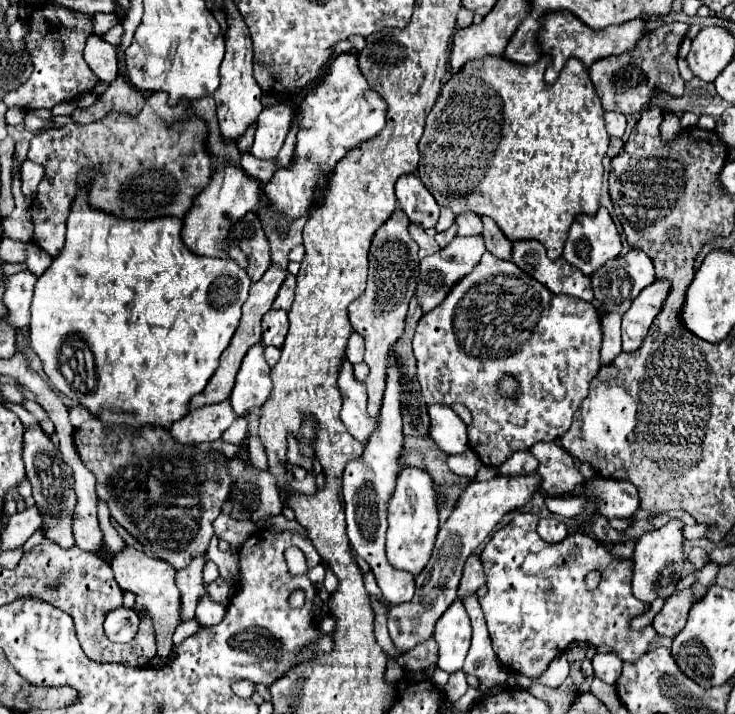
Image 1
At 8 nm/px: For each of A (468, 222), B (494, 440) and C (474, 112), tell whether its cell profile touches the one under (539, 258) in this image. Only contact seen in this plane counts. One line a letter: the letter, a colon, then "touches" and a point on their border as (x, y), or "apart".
A: apart
B: touches (546, 286)
C: touches (542, 243)

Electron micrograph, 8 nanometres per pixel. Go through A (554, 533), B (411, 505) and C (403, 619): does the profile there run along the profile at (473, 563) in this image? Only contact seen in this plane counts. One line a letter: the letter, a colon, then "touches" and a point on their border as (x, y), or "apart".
A: apart
B: apart
C: touches (462, 574)

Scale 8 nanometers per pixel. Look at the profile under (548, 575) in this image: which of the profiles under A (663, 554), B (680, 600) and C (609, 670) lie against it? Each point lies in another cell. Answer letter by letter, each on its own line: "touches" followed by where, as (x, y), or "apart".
A: touches (632, 588)
B: touches (654, 629)
C: touches (617, 655)

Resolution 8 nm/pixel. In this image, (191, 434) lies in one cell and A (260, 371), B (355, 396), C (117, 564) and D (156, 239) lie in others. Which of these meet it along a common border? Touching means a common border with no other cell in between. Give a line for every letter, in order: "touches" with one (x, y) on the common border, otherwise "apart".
A: touches (233, 409)
B: apart
C: apart
D: touches (178, 419)

